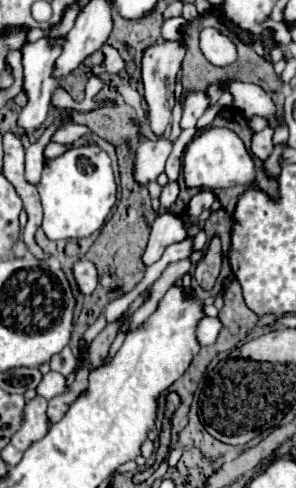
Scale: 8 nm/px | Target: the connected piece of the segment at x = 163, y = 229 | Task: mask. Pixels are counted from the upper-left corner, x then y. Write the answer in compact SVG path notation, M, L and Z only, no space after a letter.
M170 210L158 212L154 222L152 222L150 242L148 242L146 252L144 252L144 264L146 266L154 264L162 256L162 252L168 244L180 242L182 238L186 238L186 230L184 230L180 218L174 216Z

